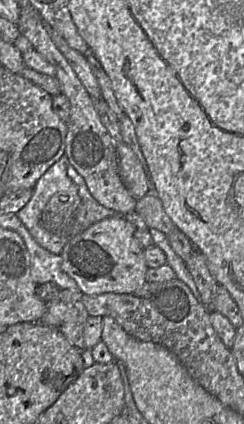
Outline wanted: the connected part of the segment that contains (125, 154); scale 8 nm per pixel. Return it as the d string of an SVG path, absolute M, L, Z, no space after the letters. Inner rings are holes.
M123 141L117 145L117 160L120 177L128 192L136 200L144 197L151 189L151 181L134 151Z

